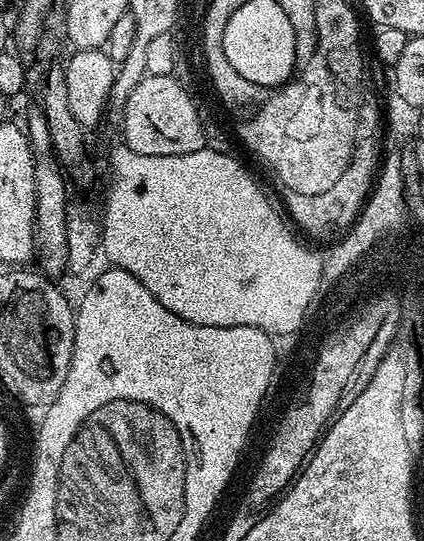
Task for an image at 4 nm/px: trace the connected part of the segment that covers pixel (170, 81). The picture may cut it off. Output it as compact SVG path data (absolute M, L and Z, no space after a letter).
M146 74L139 85L135 85L131 97L127 97L123 108L125 114L125 139L124 146L130 147L135 153L167 157L168 155L182 155L206 150L204 129L201 127L201 111L193 104L189 91L173 75Z

